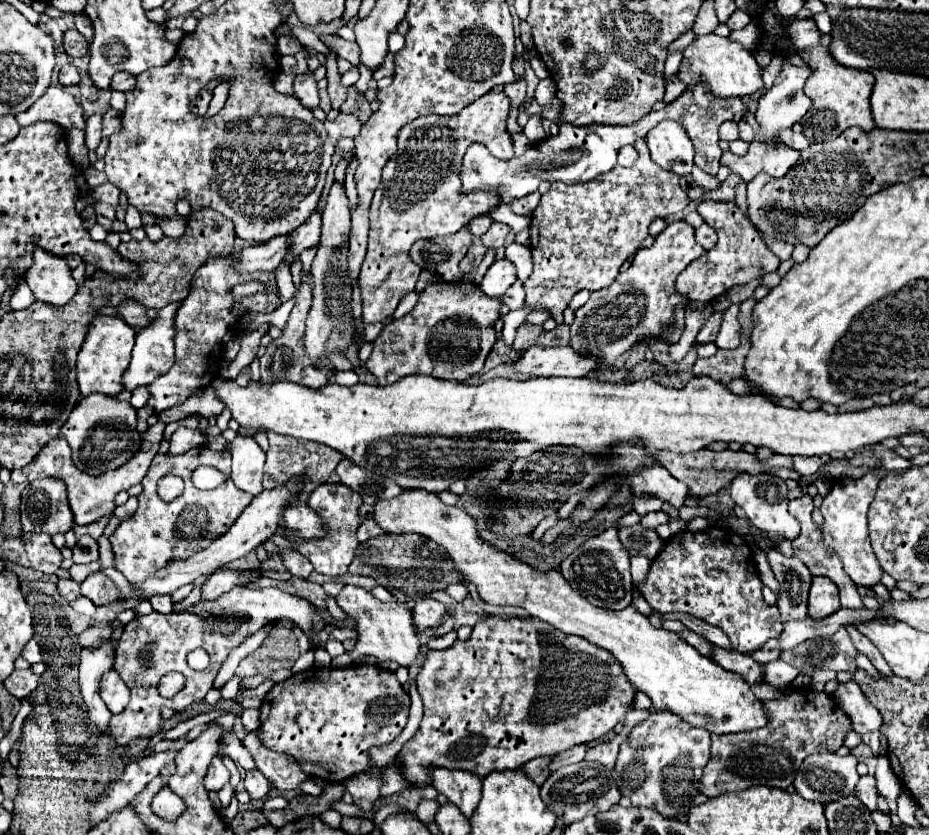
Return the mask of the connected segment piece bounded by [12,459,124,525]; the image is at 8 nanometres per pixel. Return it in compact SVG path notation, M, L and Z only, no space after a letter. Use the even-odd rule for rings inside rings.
M34 459L32 463L28 463L26 467L22 469L14 469L12 471L12 481L14 483L30 483L34 479L40 479L44 475L48 477L56 477L56 479L62 479L66 481L66 487L68 487L68 499L70 499L70 509L74 513L74 523L76 525L88 525L88 523L94 523L98 519L102 519L104 515L112 515L116 505L114 505L114 495L124 489L122 487L122 473L124 467L120 469L114 469L114 471L106 471L104 475L100 477L94 477L94 475L88 475L84 471L80 471L72 459Z

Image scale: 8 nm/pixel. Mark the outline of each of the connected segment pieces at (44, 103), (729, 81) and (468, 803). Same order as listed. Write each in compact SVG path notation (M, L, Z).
M48 87L46 93L24 113L20 113L18 123L32 125L38 121L52 121L62 127L78 127L84 129L82 107L74 101L74 97L60 87Z
M714 33L696 37L686 49L680 63L678 79L686 87L708 85L716 97L744 97L752 95L756 89L762 89L762 75L758 63L750 51L746 51L740 43L730 41L728 37L718 37Z
M432 767L430 771L432 785L448 797L454 805L464 811L466 817L472 815L476 805L482 797L482 779L468 771L456 771L456 769L444 769L444 767Z

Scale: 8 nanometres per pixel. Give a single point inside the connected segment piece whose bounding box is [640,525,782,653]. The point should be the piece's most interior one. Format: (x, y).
(711, 574)

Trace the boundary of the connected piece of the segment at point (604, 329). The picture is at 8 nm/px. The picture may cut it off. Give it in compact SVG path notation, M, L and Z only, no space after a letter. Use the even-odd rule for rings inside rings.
M684 219L670 223L654 241L652 247L640 249L632 265L620 273L614 283L606 289L592 291L588 299L588 311L576 311L576 319L570 325L570 347L578 353L598 357L598 367L592 369L586 377L600 379L606 369L612 367L614 359L628 351L642 337L656 337L662 325L672 323L672 309L678 303L684 303L684 297L676 295L674 281L676 277L704 253L694 239L694 227ZM576 331L588 331L588 339L576 339Z

